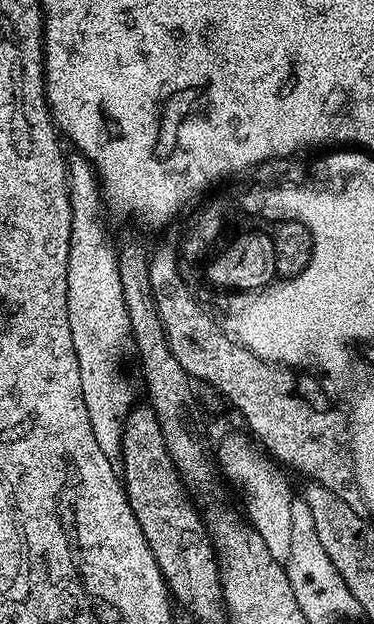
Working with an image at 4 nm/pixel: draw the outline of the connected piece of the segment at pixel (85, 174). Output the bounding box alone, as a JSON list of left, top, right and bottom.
[67,150,133,461]

